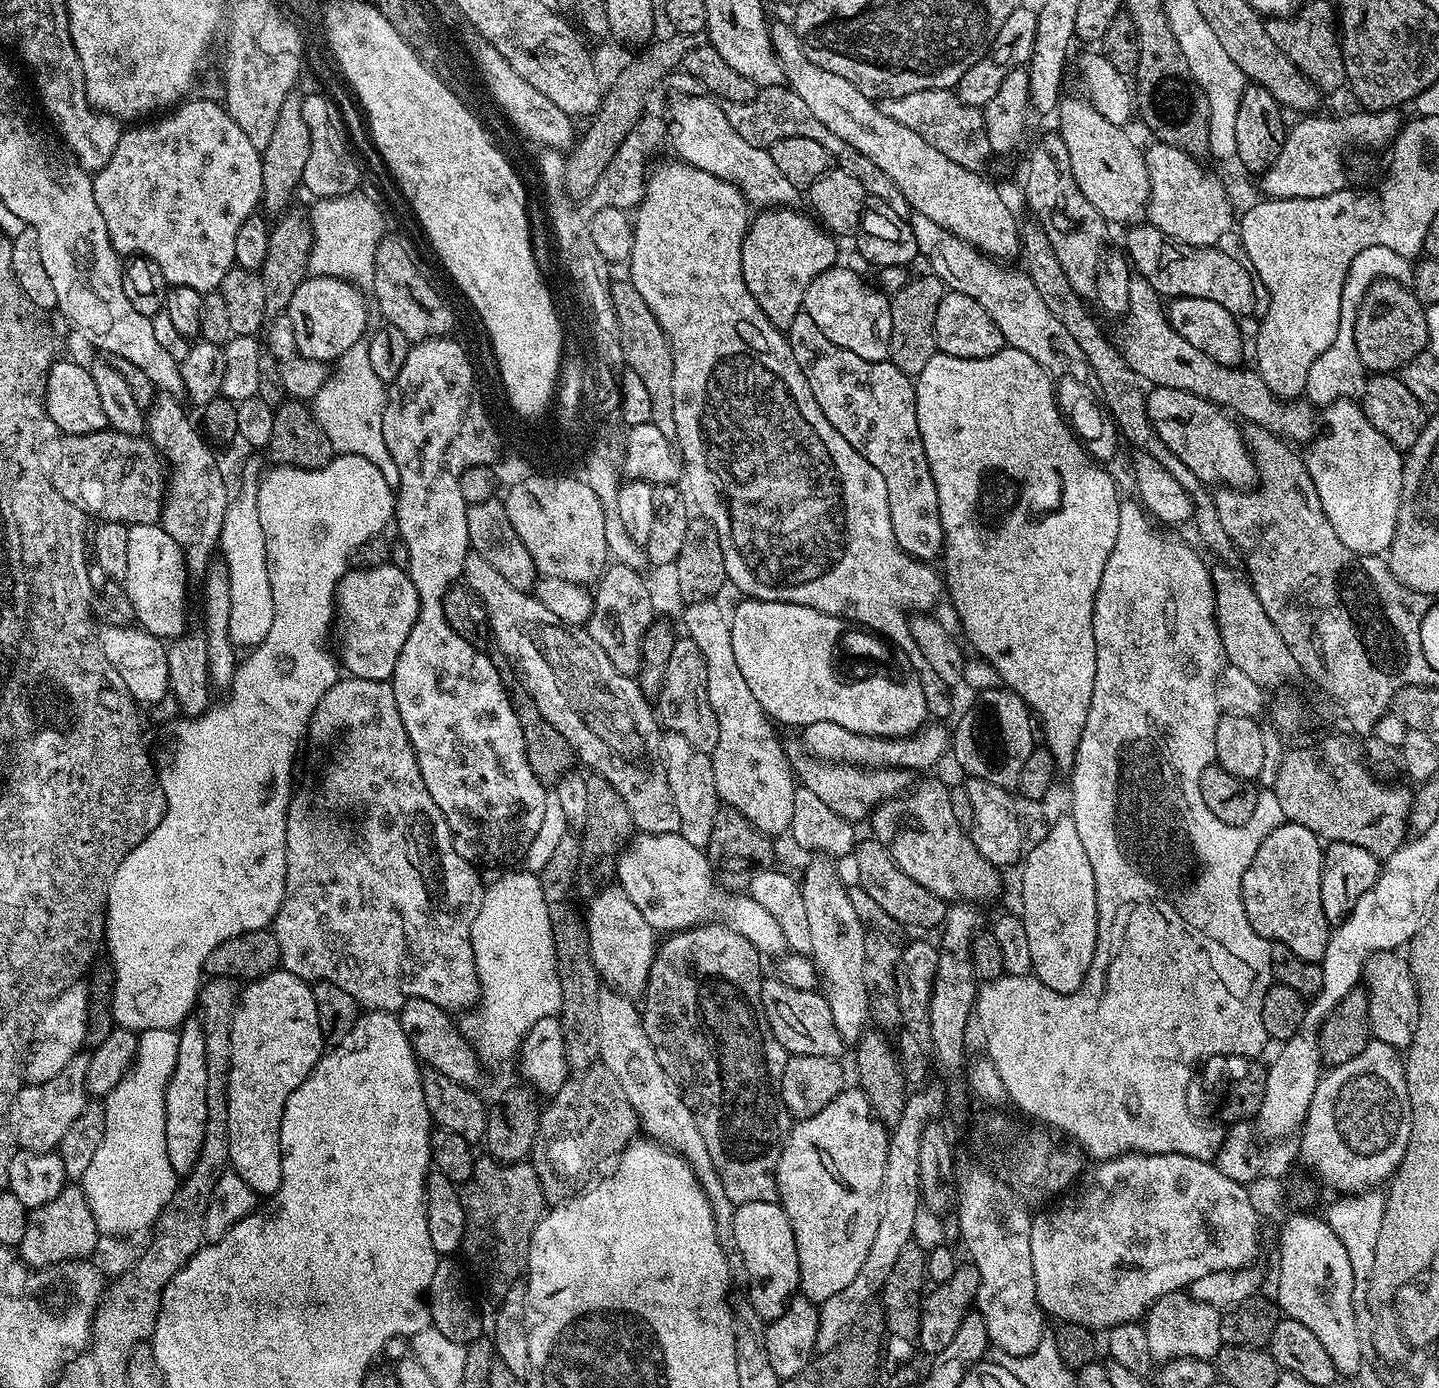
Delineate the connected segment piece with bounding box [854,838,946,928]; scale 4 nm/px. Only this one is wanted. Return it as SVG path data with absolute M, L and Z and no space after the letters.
M874 838L868 840L857 839L854 844L854 857L856 856L856 876L859 887L866 890L866 894L870 894L870 898L874 898L874 902L884 911L885 917L890 921L897 920L900 924L909 924L912 928L932 928L943 925L946 913L946 902L942 898L938 898L934 894L930 894L930 890L926 890L926 886L918 886L918 882L914 882L914 878L910 878L910 874L906 874L894 862L894 858L889 854L884 845L878 843Z

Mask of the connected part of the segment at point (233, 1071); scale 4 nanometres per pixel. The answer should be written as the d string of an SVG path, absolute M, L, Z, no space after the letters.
M277 970L253 979L253 984L239 993L233 1014L228 1067L228 1135L230 1164L257 1193L271 1193L280 1184L280 1123L286 1102L294 1090L312 1072L326 1048L320 1033L319 1010L315 1004L313 985L294 974Z

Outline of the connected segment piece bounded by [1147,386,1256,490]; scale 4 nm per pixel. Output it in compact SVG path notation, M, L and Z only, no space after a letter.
M1153 387L1150 392L1148 403L1148 414L1152 420L1156 432L1161 436L1162 442L1166 444L1174 452L1180 456L1182 462L1186 464L1198 476L1198 478L1208 486L1214 485L1215 480L1224 480L1231 487L1240 490L1253 483L1256 476L1256 467L1252 465L1251 453L1244 445L1244 437L1241 429L1235 424L1227 420L1219 411L1214 410L1213 405L1207 400L1183 392L1182 390L1174 390L1173 388Z

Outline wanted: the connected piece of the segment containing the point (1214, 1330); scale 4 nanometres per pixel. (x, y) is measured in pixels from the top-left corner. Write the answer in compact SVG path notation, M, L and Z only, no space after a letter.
M1187 1291L1172 1292L1155 1301L1146 1313L1150 1350L1156 1362L1171 1362L1177 1357L1211 1361L1222 1347L1220 1339L1221 1309L1193 1298Z

